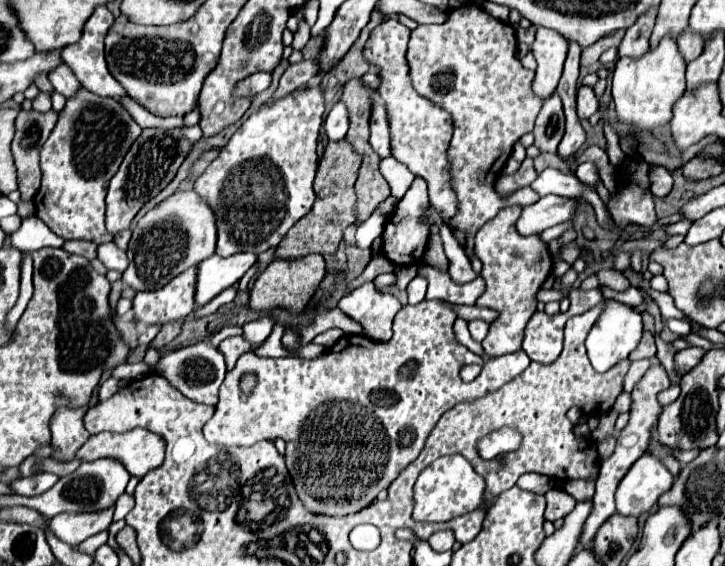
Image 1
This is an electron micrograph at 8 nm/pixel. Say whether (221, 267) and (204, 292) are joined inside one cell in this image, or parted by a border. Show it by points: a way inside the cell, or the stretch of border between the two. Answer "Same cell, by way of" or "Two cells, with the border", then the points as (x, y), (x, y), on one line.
Same cell, by way of (210, 280)

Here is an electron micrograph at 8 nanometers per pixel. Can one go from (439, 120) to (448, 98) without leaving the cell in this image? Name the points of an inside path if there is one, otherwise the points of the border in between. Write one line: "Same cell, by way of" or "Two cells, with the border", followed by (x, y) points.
Two cells, with the border (407, 63), (415, 92), (430, 100), (435, 106), (440, 106), (451, 115), (452, 138), (446, 153), (450, 164), (450, 174)

